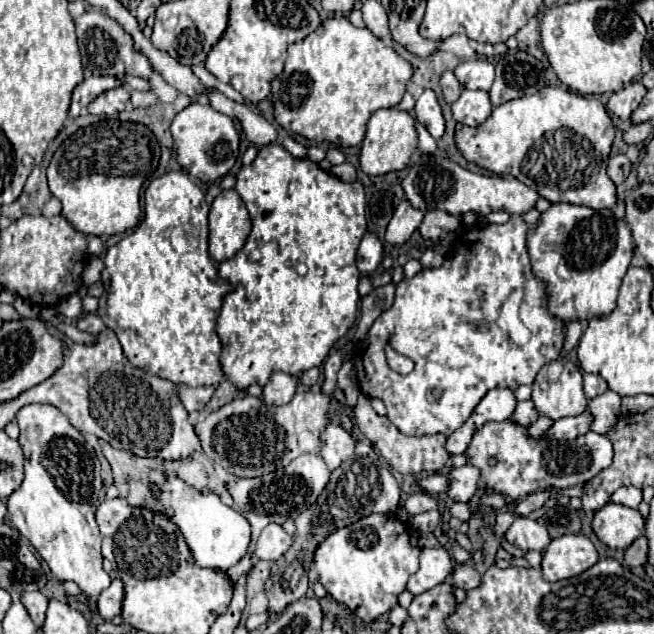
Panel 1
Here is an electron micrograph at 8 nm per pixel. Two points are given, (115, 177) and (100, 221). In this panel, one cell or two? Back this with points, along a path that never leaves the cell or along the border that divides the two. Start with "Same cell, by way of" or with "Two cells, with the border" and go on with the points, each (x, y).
Same cell, by way of (105, 199)

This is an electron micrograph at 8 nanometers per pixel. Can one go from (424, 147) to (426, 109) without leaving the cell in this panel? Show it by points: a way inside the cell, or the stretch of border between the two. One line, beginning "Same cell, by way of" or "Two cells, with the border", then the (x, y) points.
Two cells, with the border (416, 122), (423, 124), (427, 128), (427, 131), (431, 134), (431, 137), (433, 137), (433, 139), (436, 139), (438, 142)

